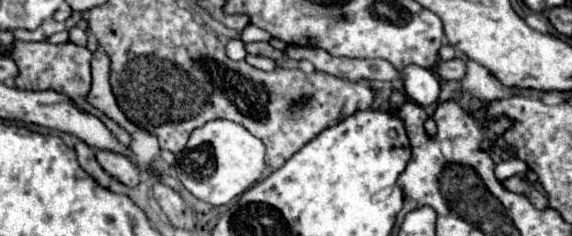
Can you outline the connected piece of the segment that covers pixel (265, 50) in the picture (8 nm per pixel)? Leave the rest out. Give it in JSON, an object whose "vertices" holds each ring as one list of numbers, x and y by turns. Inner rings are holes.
{"vertices":[[252,42,252,44,246,44,246,52,248,54,258,54,258,56,266,56,266,58,272,58,272,60,282,60,284,54,276,48,272,48,268,42]]}

